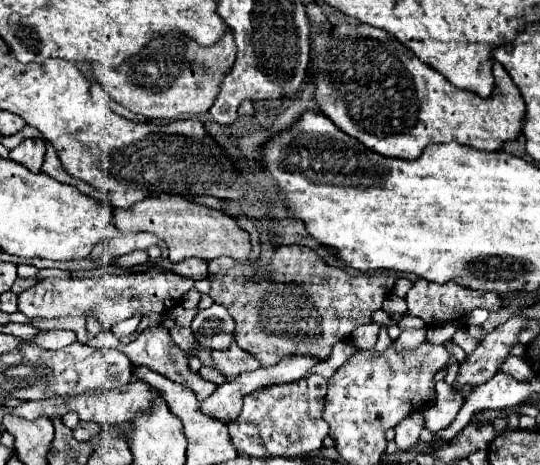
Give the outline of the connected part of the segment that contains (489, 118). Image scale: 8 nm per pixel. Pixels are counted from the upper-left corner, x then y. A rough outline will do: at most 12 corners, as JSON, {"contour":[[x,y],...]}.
{"contour":[[390,33],[312,35],[322,113],[370,151],[498,151],[524,99],[496,61],[482,99]]}

